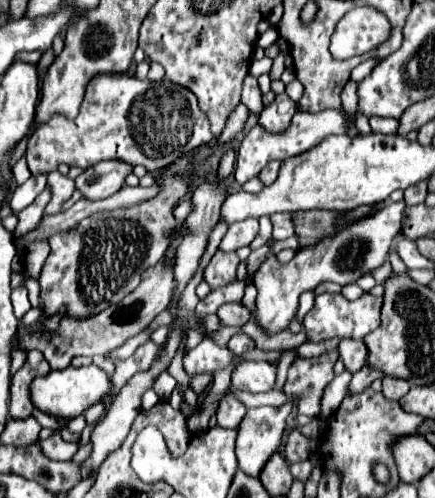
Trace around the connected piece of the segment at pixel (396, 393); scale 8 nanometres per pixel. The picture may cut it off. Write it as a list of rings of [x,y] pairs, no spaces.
[[[383,378],[383,396],[387,400],[401,400],[401,396],[405,396],[409,392],[409,382],[401,380],[401,378]]]

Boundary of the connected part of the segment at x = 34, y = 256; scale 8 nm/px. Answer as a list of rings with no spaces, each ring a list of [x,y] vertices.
[[[35,242],[27,248],[27,258],[25,258],[25,264],[29,268],[29,274],[37,280],[39,278],[39,272],[41,272],[41,266],[45,262],[45,258],[49,256],[49,244],[47,242]]]

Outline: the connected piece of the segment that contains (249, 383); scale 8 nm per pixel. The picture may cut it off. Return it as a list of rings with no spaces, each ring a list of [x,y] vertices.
[[[243,362],[233,370],[231,386],[247,392],[271,392],[277,382],[277,364],[275,362]]]

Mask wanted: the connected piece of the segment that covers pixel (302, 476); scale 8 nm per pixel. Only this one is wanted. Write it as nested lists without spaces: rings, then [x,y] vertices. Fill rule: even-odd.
[[[309,460],[299,462],[299,464],[293,464],[293,466],[291,466],[291,474],[293,474],[297,480],[301,480],[301,482],[307,482],[307,480],[309,480],[311,470],[313,470],[313,466],[311,466],[311,462],[309,462]]]

